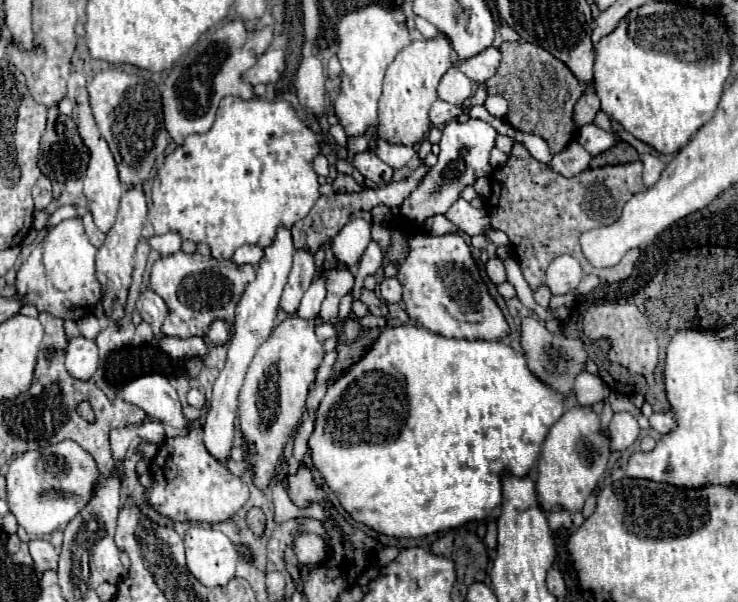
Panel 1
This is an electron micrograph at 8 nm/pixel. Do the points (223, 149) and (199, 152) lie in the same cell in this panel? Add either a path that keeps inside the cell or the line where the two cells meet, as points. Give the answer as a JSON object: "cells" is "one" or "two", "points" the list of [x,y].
{"cells":"one","points":[[222,151]]}

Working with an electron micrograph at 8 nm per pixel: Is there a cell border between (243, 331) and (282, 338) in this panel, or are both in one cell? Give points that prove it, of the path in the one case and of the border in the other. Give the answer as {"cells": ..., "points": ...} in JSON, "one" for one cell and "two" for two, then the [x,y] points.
{"cells":"two","points":[[237,411],[239,393],[245,382],[245,375],[249,365],[252,363],[257,349],[271,336],[273,331]]}

